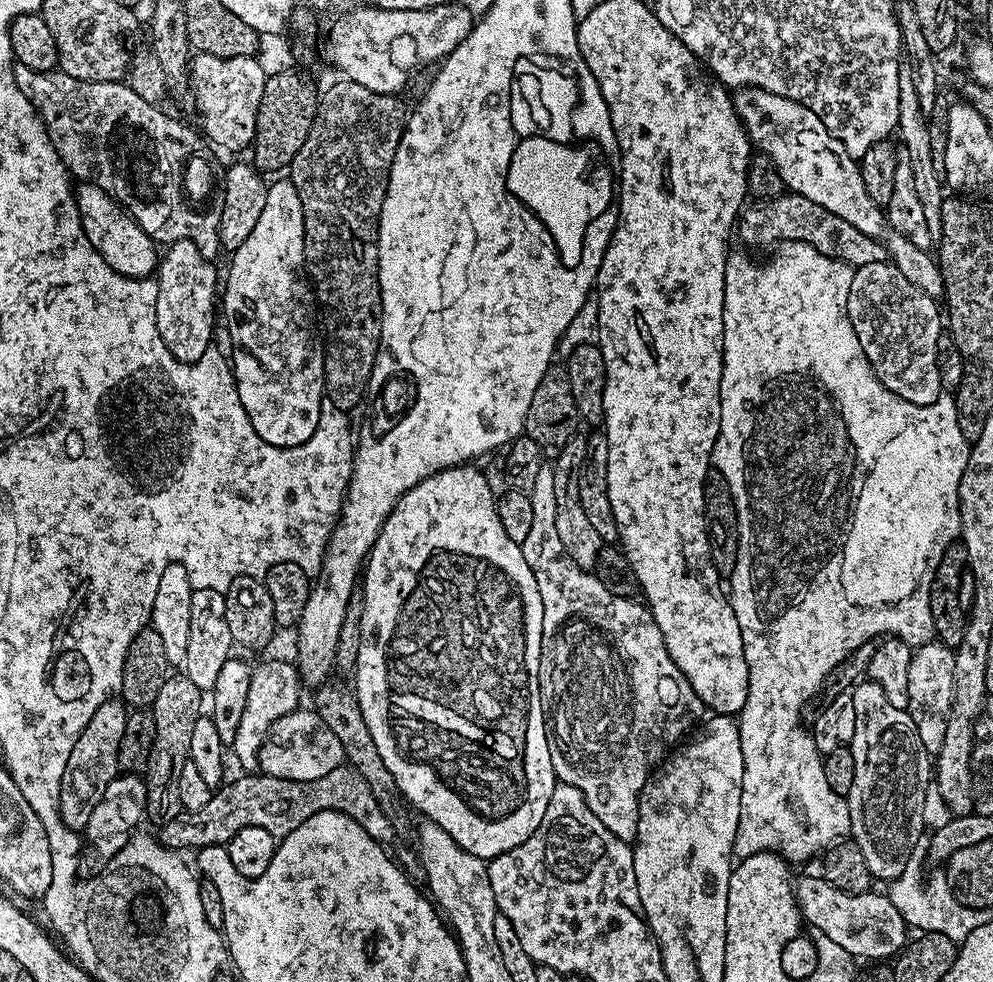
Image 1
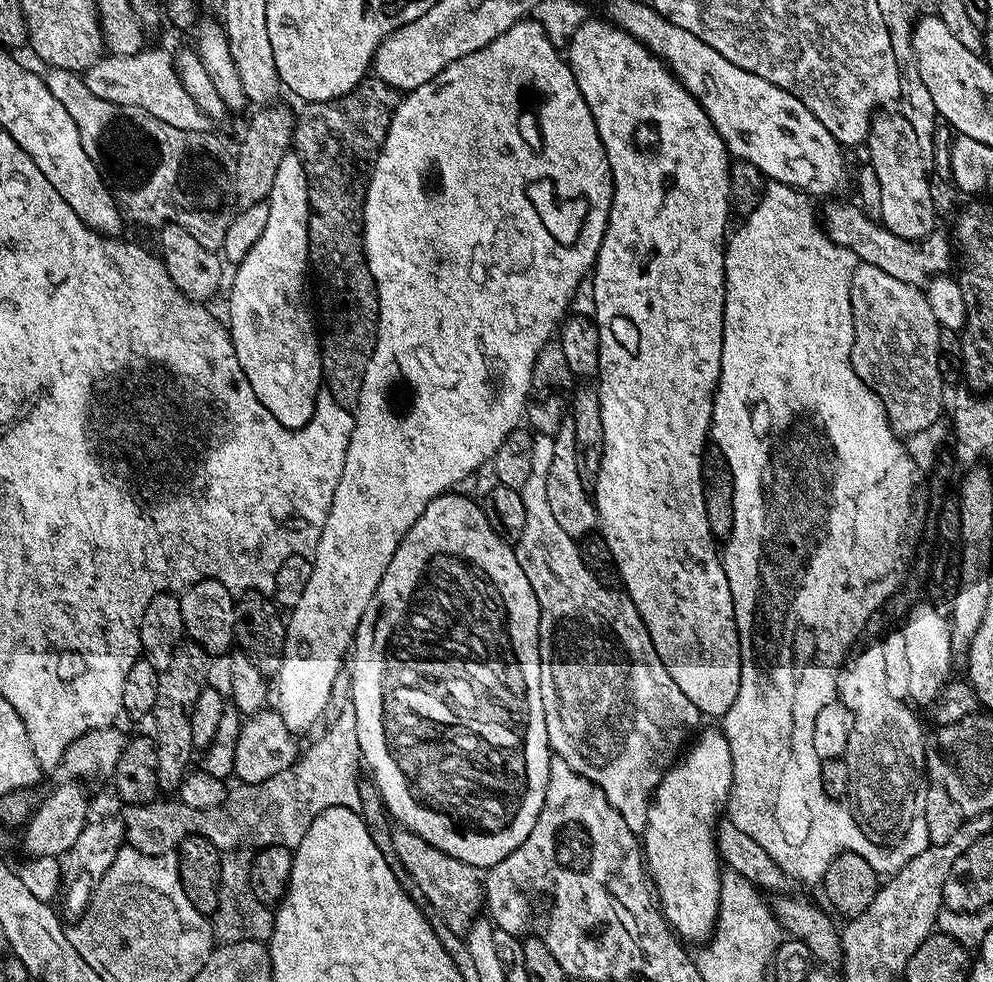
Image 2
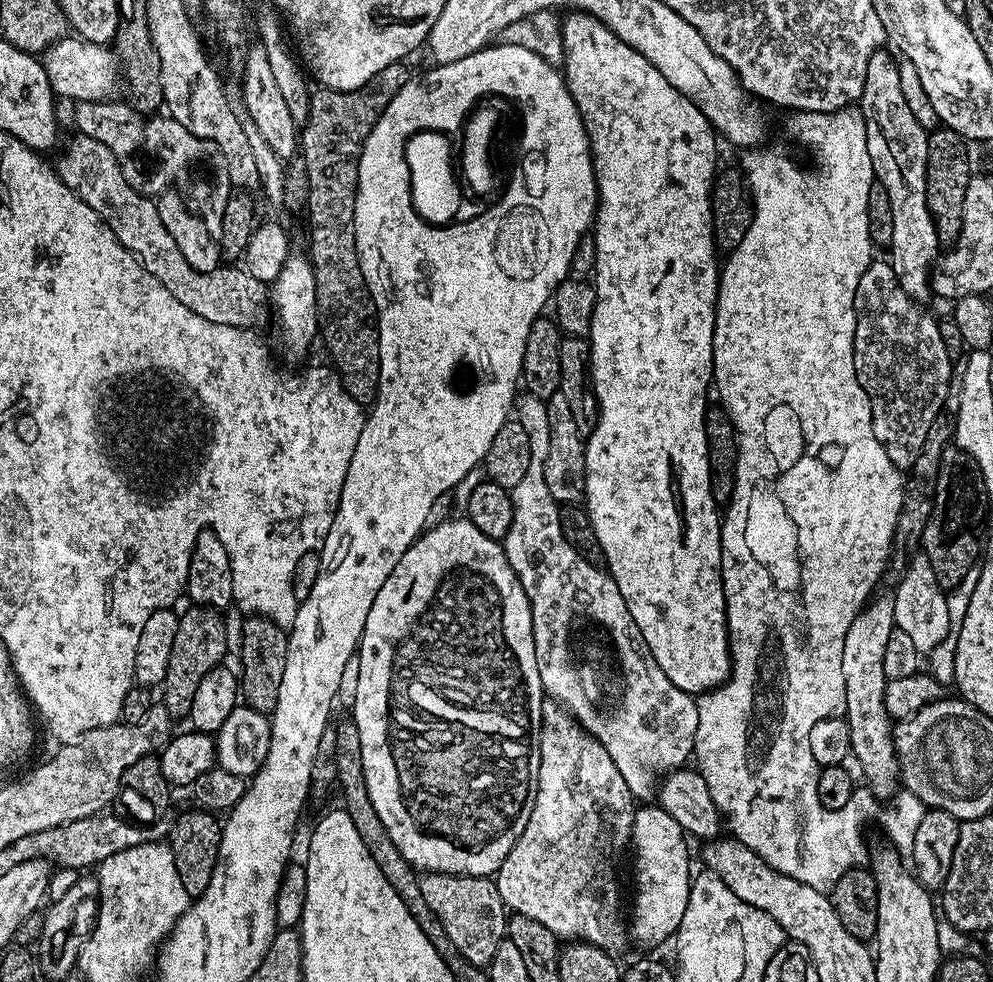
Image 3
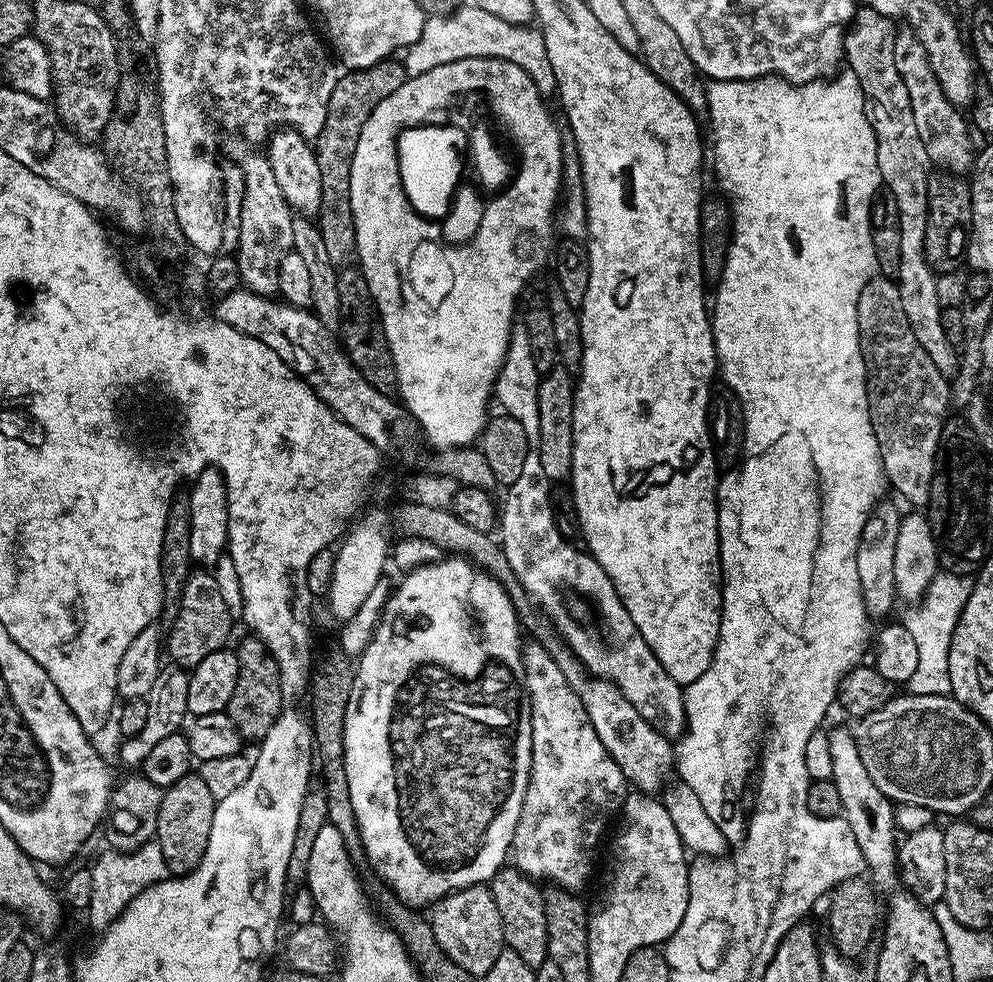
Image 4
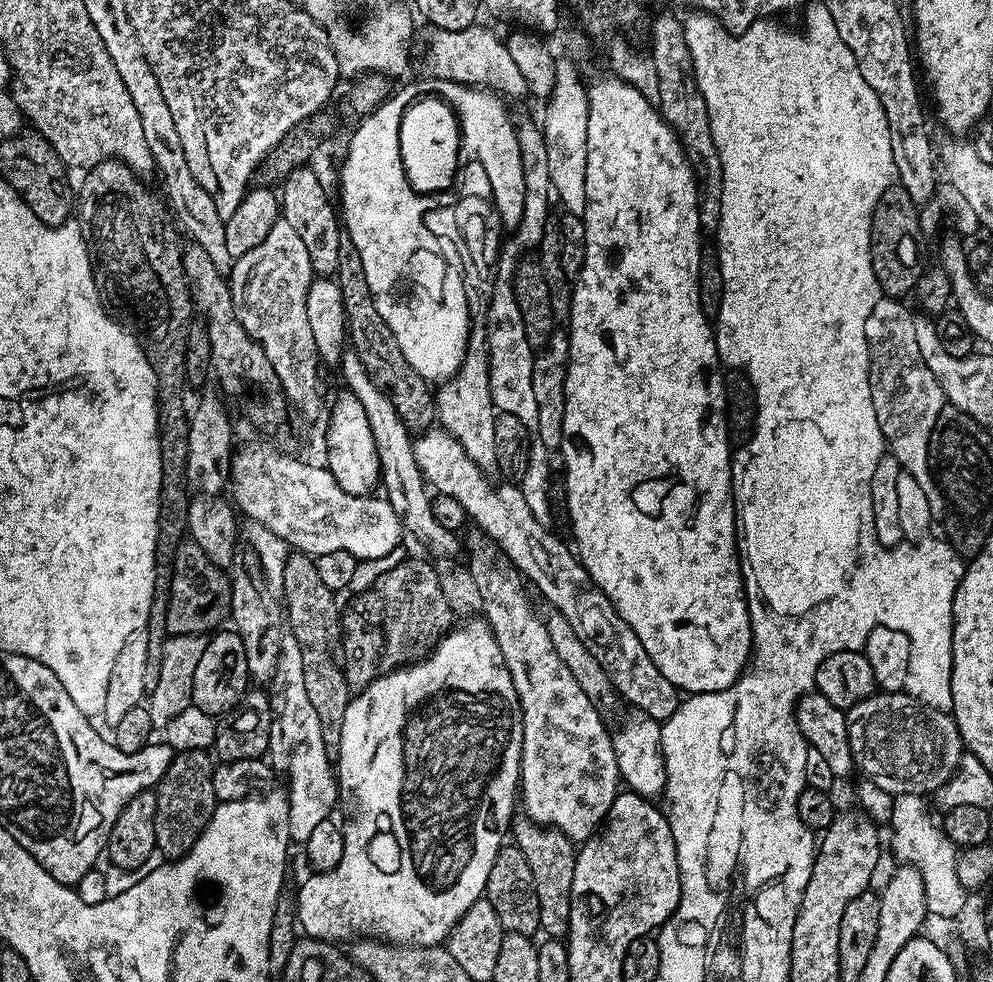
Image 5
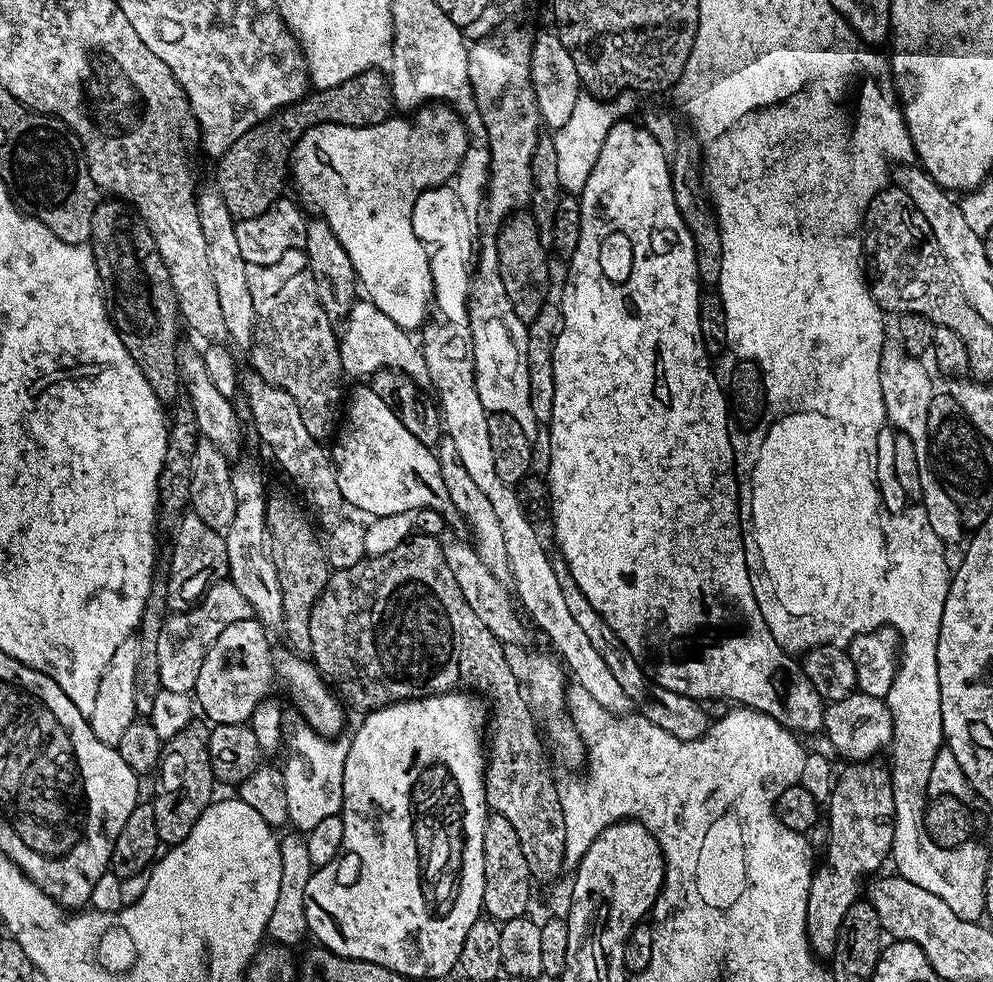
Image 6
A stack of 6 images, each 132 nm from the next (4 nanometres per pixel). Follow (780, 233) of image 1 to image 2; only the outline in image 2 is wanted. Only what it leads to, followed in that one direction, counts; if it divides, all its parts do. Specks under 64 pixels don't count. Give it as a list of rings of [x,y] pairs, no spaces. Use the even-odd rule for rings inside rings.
[[[832,204],[828,208],[828,224],[826,220],[826,231],[831,240],[835,240],[837,244],[843,248],[848,248],[856,255],[857,261],[870,266],[878,266],[878,270],[886,270],[886,274],[891,274],[893,278],[898,278],[898,282],[906,282],[917,286],[927,285],[933,276],[943,276],[949,271],[948,268],[952,264],[952,256],[954,260],[954,248],[951,243],[948,244],[944,240],[940,240],[939,231],[933,230],[919,241],[917,252],[912,252],[914,248],[913,241],[902,238],[898,234],[894,234],[889,228],[881,226],[877,221],[868,217],[864,209],[852,204]]]

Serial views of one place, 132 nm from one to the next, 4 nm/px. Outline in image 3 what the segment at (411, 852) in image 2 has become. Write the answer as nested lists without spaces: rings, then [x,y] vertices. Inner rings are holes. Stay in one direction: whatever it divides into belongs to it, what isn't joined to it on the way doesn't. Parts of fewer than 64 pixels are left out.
[[[425,872],[420,876],[422,898],[434,910],[446,938],[458,946],[462,958],[486,966],[494,958],[494,950],[506,938],[506,909],[496,889],[495,879],[487,876],[463,876],[445,872]]]

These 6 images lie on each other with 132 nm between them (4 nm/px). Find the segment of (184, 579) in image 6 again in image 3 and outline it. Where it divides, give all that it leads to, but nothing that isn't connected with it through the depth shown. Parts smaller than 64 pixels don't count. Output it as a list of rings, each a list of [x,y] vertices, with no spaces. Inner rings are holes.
[[[189,607],[189,612],[179,613],[178,634],[174,634],[174,647],[170,650],[170,666],[166,666],[166,678],[162,685],[164,697],[162,703],[169,716],[173,718],[187,717],[190,710],[190,702],[194,702],[194,690],[198,690],[198,682],[210,674],[221,663],[223,656],[229,655],[228,643],[226,642],[226,630],[224,629],[223,615],[215,608]]]

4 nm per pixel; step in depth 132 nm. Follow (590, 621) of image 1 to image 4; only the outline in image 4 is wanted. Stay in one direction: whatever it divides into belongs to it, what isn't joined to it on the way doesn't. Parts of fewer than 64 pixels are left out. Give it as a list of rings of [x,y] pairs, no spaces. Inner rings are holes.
[[[523,322],[513,323],[508,349],[494,385],[495,399],[500,399],[500,404],[504,407],[501,409],[507,415],[518,418],[528,439],[522,478],[507,485],[508,497],[504,504],[502,500],[502,507],[498,512],[498,540],[503,547],[508,568],[515,583],[521,584],[525,593],[537,605],[540,603],[539,607],[545,613],[552,612],[559,606],[560,591],[563,588],[573,588],[574,591],[589,596],[596,603],[601,618],[608,623],[616,645],[604,646],[598,637],[591,636],[578,621],[560,616],[554,620],[554,624],[564,643],[572,649],[576,659],[591,675],[615,684],[617,690],[642,714],[644,720],[650,721],[668,739],[679,739],[687,729],[683,687],[669,676],[669,672],[646,645],[606,570],[602,570],[600,563],[587,551],[579,552],[577,545],[565,540],[564,535],[556,528],[554,492],[553,489],[548,489],[551,488],[550,481],[538,462],[538,386],[541,375],[534,366],[534,354],[530,354],[530,338],[526,338],[526,326]]]

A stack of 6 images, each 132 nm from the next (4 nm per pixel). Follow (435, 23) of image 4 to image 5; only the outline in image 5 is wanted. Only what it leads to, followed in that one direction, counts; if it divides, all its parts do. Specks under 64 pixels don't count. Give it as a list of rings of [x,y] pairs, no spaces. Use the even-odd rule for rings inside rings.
[[[473,26],[457,32],[433,31],[428,40],[428,53],[424,60],[433,77],[438,80],[453,80],[456,84],[483,86],[488,90],[505,88],[512,96],[529,95],[526,78],[522,78],[522,70],[518,70],[514,58],[510,58],[510,50],[503,39],[499,40],[488,28]]]

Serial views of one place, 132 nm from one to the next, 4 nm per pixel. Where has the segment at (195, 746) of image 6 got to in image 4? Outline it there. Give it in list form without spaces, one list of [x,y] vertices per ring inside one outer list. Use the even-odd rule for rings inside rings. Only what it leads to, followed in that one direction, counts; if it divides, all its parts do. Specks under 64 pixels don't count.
[[[198,774],[178,778],[178,782],[164,788],[154,840],[160,845],[162,858],[166,858],[166,866],[172,876],[184,876],[202,862],[210,842],[210,826],[214,826],[216,802],[214,794],[210,794],[206,782],[202,782]]]

